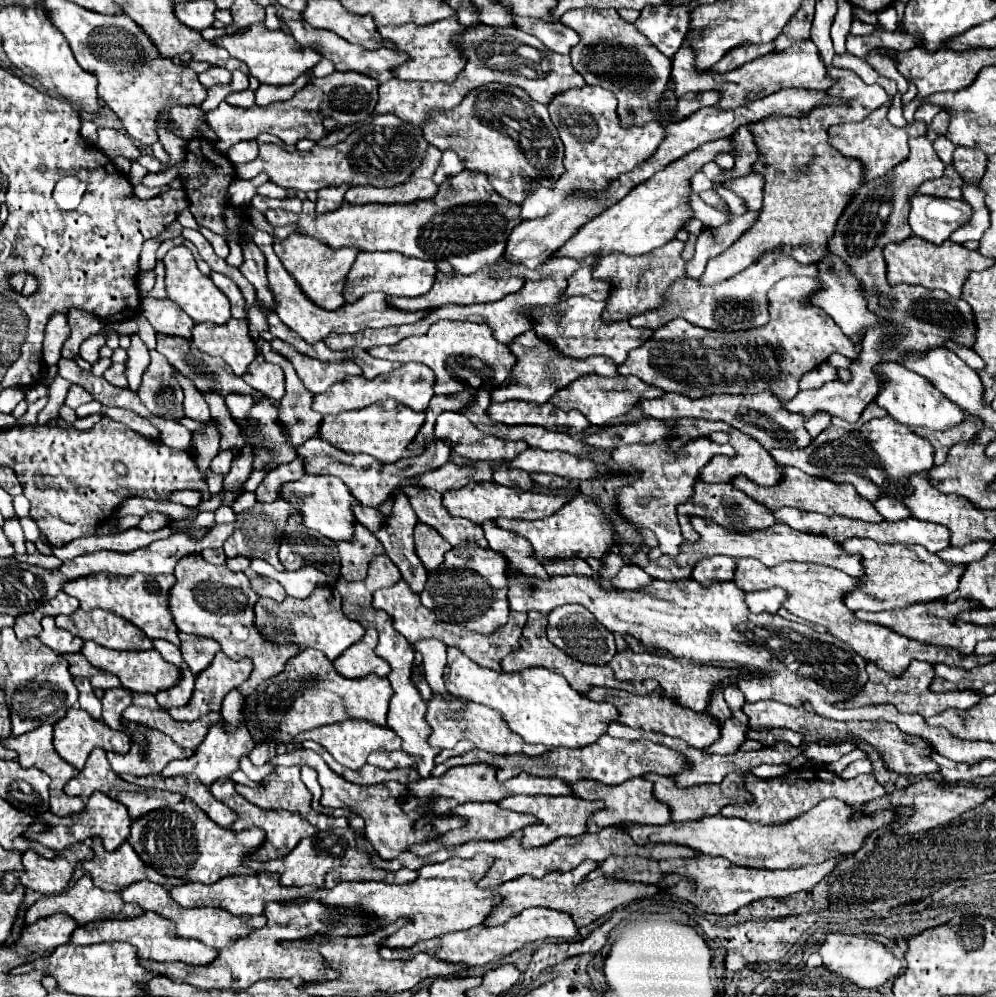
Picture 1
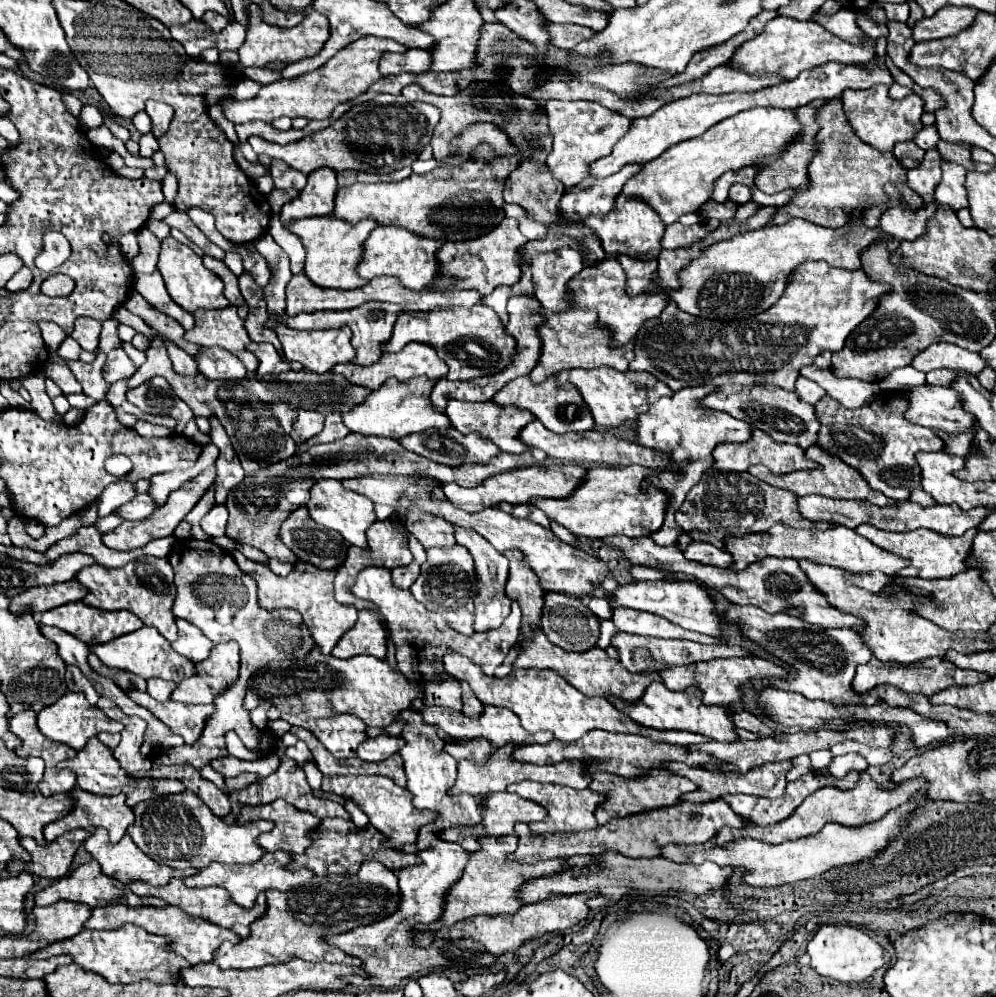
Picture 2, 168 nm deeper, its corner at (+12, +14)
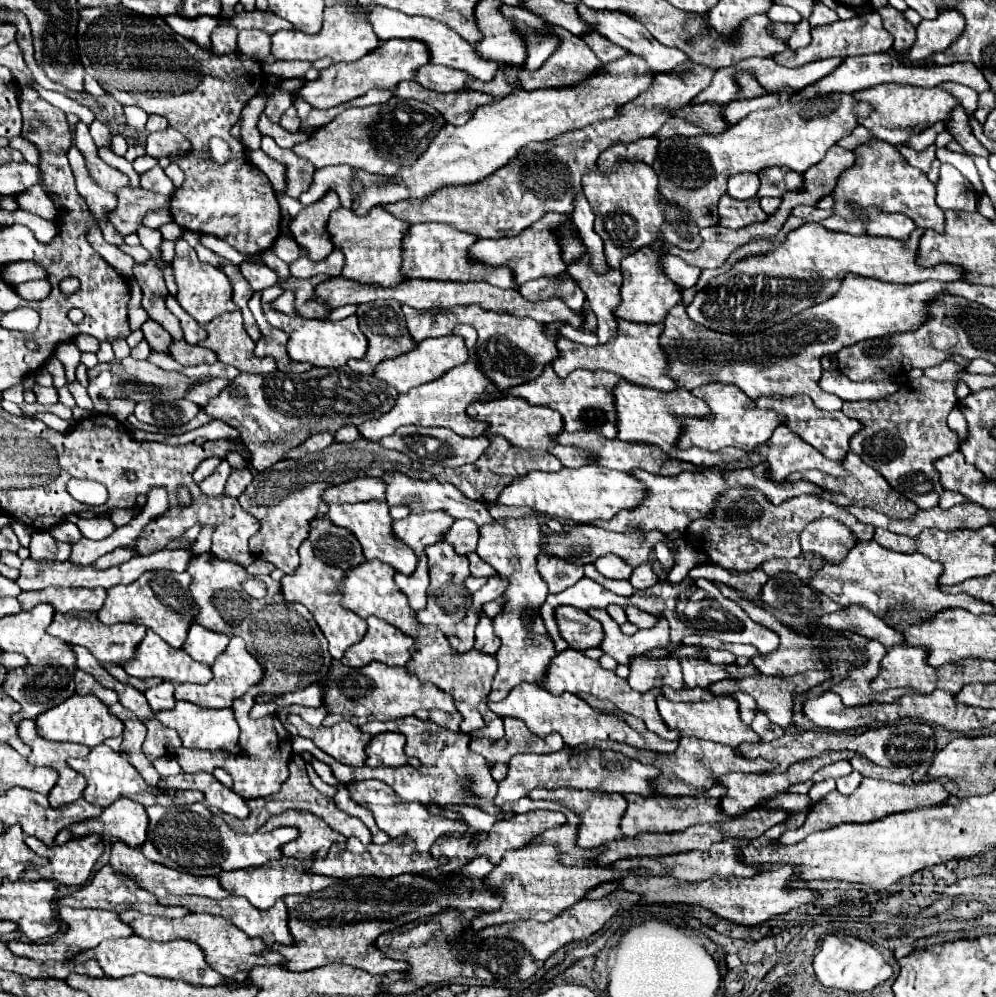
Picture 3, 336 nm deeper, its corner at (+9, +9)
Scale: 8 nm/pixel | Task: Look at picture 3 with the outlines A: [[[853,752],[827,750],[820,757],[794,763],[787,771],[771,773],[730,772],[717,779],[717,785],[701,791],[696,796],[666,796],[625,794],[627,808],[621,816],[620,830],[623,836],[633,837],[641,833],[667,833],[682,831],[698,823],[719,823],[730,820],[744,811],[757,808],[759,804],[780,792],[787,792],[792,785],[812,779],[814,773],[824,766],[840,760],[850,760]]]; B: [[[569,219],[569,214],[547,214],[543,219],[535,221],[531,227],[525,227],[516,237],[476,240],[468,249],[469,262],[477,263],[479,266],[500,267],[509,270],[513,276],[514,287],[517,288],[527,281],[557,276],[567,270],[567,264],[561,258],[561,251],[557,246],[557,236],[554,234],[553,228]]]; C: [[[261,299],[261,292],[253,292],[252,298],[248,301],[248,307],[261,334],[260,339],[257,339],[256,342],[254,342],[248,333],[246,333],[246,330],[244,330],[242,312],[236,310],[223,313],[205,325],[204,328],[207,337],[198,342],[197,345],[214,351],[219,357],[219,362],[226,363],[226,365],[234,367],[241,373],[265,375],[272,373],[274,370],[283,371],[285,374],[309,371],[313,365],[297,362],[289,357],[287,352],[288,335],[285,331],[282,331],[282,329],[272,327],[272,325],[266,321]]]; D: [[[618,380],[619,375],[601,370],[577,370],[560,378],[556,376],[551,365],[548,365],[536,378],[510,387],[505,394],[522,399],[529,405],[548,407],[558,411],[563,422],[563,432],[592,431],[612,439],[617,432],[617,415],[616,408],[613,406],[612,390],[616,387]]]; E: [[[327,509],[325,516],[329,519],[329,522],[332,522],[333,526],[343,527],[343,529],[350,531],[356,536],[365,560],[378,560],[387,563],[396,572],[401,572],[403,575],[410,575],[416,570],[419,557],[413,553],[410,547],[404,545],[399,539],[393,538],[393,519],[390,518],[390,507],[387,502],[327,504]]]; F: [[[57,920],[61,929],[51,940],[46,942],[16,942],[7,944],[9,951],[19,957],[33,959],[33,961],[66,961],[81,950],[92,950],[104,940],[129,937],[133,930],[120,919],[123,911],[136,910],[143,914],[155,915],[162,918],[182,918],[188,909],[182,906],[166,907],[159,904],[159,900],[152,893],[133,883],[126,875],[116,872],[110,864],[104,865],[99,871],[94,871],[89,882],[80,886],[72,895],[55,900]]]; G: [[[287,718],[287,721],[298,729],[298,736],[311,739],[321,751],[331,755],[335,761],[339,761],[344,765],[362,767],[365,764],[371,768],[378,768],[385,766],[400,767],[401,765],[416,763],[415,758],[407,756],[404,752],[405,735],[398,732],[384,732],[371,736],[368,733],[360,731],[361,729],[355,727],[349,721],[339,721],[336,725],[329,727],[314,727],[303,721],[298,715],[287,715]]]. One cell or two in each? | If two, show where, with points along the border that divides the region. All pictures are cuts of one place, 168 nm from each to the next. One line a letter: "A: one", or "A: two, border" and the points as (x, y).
A: two, border (717, 785), (722, 786), (725, 791), (718, 807), (724, 814), (731, 817)
B: one
C: two, border (255, 342), (253, 354), (260, 357), (269, 355), (274, 360), (277, 369)
D: one
E: one
F: two, border (56, 908), (63, 905), (103, 908), (118, 914)
G: two, border (371, 736), (364, 750), (365, 763)

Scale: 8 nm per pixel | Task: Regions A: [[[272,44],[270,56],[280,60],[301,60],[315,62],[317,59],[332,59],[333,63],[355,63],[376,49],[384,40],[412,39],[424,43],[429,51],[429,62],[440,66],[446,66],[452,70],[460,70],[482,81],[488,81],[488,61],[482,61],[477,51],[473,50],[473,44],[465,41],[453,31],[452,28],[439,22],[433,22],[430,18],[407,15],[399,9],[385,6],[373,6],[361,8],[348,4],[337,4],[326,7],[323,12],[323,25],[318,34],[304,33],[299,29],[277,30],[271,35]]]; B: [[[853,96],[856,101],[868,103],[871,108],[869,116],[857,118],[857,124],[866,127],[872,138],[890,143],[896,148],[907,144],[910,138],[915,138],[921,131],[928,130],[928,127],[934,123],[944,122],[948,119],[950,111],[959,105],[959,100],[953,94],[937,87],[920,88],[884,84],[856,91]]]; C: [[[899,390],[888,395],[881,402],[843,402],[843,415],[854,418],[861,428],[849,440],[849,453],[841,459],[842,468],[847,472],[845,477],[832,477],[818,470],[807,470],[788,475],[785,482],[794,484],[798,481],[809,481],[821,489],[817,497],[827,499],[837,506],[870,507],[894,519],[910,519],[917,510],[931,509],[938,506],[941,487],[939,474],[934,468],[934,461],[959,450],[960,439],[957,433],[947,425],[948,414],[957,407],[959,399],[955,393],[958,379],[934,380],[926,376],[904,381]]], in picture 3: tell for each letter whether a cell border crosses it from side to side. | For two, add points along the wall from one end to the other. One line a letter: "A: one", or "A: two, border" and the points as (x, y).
A: two, border (367, 8), (364, 12), (364, 18), (380, 42)
B: one
C: two, border (849, 452), (857, 454), (894, 490), (908, 498), (918, 509)

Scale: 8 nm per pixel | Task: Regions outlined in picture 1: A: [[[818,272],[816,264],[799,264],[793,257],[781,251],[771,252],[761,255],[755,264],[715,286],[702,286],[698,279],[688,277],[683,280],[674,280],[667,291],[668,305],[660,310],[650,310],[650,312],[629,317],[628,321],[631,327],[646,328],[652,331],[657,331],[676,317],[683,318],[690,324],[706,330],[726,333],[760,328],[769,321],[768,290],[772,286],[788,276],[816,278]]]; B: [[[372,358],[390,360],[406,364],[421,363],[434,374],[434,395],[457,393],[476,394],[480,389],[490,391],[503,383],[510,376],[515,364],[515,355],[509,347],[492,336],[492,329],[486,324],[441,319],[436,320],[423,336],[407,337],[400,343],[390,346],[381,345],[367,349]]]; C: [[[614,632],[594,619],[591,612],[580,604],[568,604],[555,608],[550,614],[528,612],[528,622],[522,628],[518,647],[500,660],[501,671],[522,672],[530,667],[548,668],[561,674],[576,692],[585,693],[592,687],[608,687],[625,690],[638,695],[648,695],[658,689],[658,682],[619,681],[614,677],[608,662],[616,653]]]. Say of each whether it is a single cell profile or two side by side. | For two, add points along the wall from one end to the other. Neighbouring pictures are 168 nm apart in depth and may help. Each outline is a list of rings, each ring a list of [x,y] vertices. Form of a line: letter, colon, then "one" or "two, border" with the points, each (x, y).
A: one
B: one
C: two, border (547, 615), (545, 635), (558, 648), (584, 663), (607, 665)

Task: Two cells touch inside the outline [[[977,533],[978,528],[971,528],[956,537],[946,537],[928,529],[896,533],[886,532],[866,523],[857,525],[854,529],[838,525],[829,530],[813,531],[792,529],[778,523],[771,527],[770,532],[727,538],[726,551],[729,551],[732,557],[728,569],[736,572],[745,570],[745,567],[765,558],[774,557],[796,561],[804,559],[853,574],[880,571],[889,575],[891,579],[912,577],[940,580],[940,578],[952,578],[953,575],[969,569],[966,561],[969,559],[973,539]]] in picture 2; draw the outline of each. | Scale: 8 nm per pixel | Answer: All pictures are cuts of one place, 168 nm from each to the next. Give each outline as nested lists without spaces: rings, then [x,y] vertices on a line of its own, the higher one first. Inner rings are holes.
[[[778,523],[771,527],[770,532],[727,538],[726,551],[729,551],[732,557],[732,563],[728,566],[728,569],[736,572],[745,570],[745,567],[749,567],[765,558],[774,557],[796,561],[804,559],[853,574],[880,571],[893,579],[898,577],[898,572],[910,564],[910,561],[906,560],[906,558],[886,552],[874,542],[861,537],[855,532],[855,529],[844,528],[844,526],[840,525],[829,530],[813,531],[809,529],[792,529]]]
[[[863,523],[854,528],[861,537],[874,542],[879,548],[897,556],[902,556],[910,561],[910,564],[898,572],[898,577],[922,578],[925,580],[940,580],[940,578],[952,578],[969,567],[966,565],[972,551],[973,539],[978,533],[978,528],[971,528],[961,536],[946,537],[943,534],[934,533],[934,530],[918,529],[907,532],[886,532],[880,528]]]

